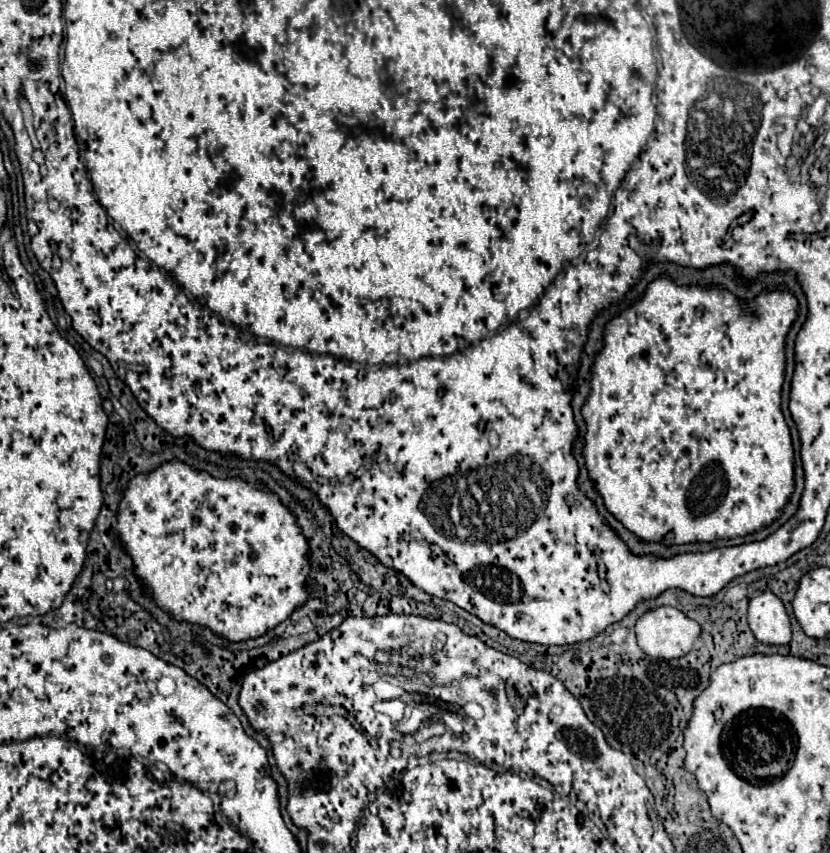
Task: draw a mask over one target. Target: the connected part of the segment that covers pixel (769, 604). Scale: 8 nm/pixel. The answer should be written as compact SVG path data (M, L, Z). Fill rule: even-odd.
M772 593L750 599L748 625L754 637L764 645L788 645L792 639L788 613L782 601Z

